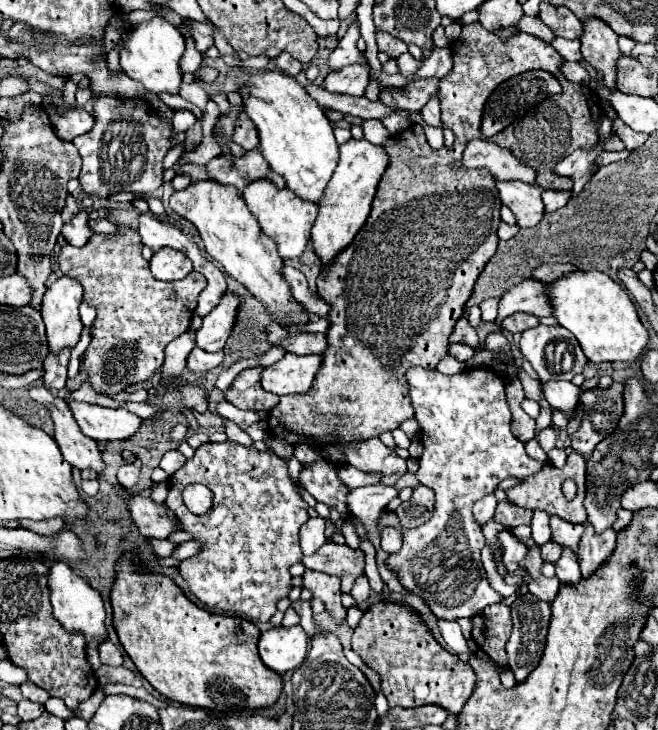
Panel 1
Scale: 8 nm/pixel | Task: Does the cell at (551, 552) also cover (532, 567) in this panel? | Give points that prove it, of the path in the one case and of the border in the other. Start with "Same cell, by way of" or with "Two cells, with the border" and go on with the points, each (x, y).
Two cells, with the border (539, 546), (542, 559), (545, 562)

